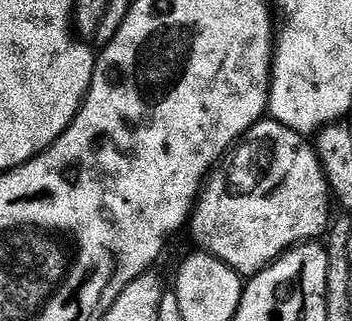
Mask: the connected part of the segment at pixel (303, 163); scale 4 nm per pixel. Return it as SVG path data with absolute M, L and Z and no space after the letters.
M263 120L258 122L251 130L247 130L242 135L240 141L215 165L205 179L204 185L195 201L194 209L188 219L188 231L194 237L195 247L199 251L206 251L214 257L218 257L224 264L232 267L241 276L253 276L265 270L270 263L282 257L287 250L305 243L307 240L317 239L318 233L325 231L331 225L332 195L330 186L326 182L326 174L322 171L322 165L318 162L318 152L313 145L303 135L297 134L295 130L289 130L287 126L282 126L273 120Z

